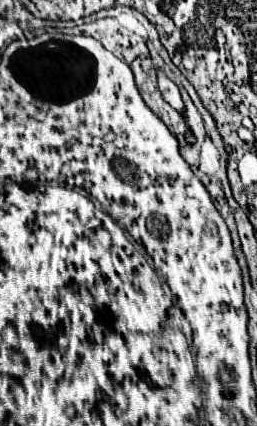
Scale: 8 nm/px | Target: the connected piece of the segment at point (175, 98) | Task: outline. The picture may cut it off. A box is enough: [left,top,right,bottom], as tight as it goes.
[157,71,183,109]

